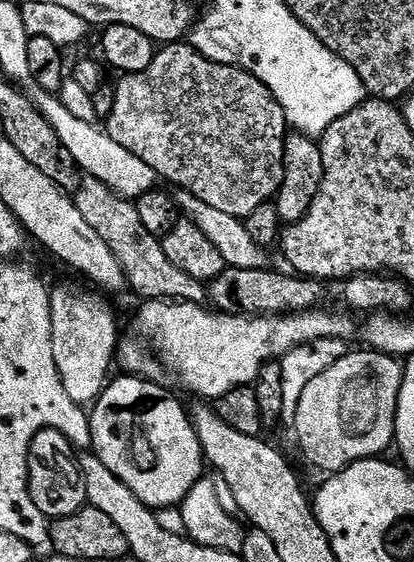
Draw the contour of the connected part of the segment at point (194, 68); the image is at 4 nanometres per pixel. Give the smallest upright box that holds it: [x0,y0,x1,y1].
[106,41,290,221]

